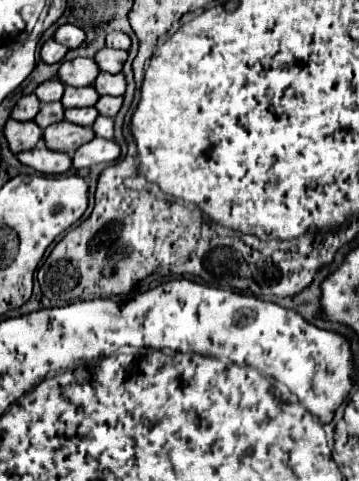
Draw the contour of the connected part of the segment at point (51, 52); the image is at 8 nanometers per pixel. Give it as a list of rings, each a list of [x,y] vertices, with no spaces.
[[[50,38],[50,40],[46,40],[46,42],[42,44],[42,48],[40,48],[40,58],[42,58],[42,62],[46,62],[46,64],[54,64],[54,62],[60,62],[66,52],[68,52],[66,46],[62,46],[62,44],[58,44],[58,42],[54,42],[54,40]]]

